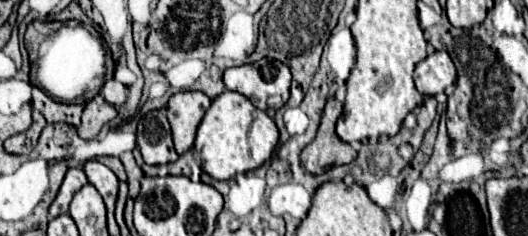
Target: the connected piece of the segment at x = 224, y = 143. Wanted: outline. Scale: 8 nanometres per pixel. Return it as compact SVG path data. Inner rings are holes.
M224 91L220 97L216 97L206 111L194 149L200 153L202 169L218 179L226 181L236 177L238 173L246 173L252 169L258 169L264 161L268 161L278 145L278 129L274 119L270 119L264 111L256 109L244 95L236 91Z

